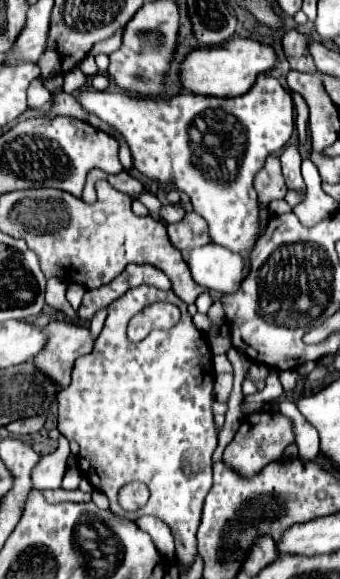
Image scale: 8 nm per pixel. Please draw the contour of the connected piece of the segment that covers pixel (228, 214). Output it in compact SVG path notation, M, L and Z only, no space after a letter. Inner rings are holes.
M272 74L258 76L250 92L236 98L180 94L172 100L142 100L132 98L124 92L98 92L86 88L82 88L76 98L86 112L98 116L106 124L116 126L124 134L132 150L136 170L152 180L174 182L180 192L186 192L190 196L194 212L198 212L208 222L208 234L212 242L232 252L242 252L256 242L260 224L258 198L252 180L256 172L264 166L266 156L278 152L288 142L294 130L292 96L282 88L276 78L272 78Z

